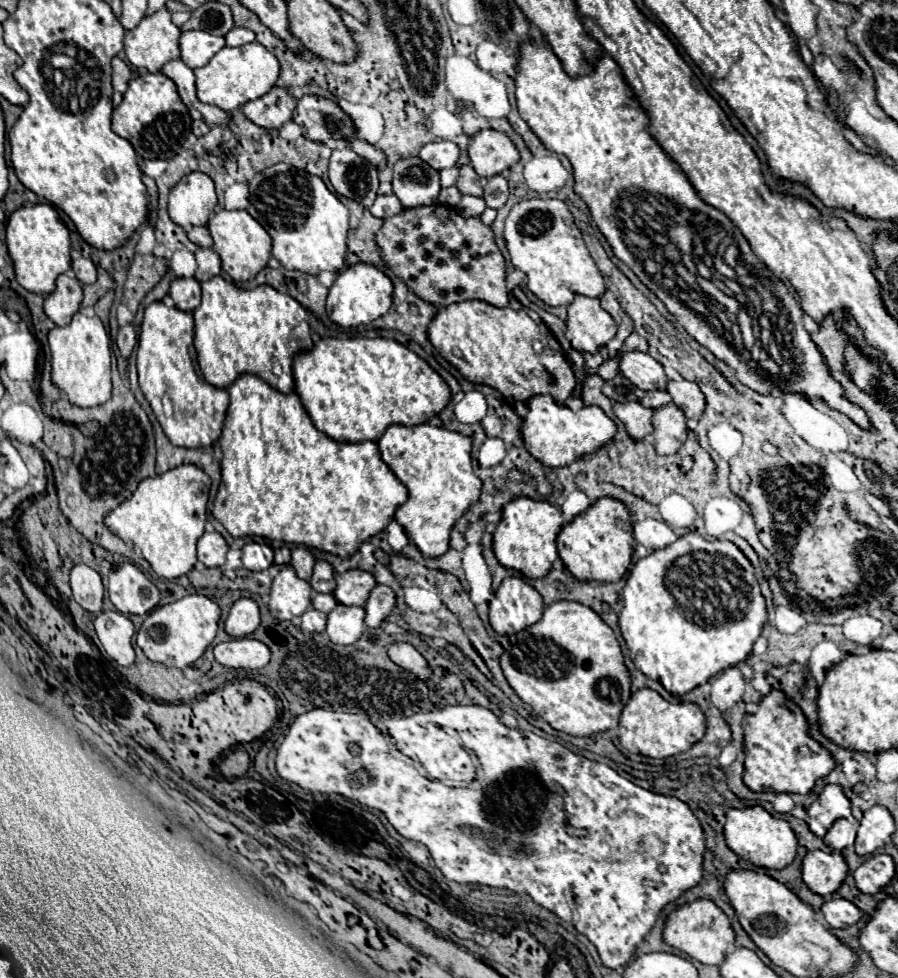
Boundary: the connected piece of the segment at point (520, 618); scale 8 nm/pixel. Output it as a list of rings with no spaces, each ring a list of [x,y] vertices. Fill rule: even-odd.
[[[508,576],[490,600],[490,626],[498,634],[516,634],[540,620],[542,596],[520,576]]]

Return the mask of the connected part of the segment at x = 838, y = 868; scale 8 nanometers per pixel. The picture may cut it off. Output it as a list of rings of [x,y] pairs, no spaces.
[[[810,850],[802,860],[802,880],[814,894],[820,894],[820,896],[834,894],[840,888],[840,884],[844,882],[846,874],[848,874],[848,866],[840,852],[830,854],[830,852],[822,852],[822,850]]]

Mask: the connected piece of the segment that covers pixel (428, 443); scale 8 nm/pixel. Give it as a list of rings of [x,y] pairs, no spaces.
[[[392,424],[378,440],[382,460],[408,488],[408,500],[396,510],[394,518],[408,538],[428,558],[442,556],[448,550],[448,538],[454,522],[478,500],[482,480],[472,468],[472,440],[442,426]]]

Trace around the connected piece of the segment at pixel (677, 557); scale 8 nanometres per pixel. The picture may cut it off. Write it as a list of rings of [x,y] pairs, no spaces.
[[[694,532],[680,536],[674,544],[656,550],[646,558],[640,558],[622,590],[622,610],[618,616],[620,632],[634,666],[648,678],[658,680],[670,694],[682,696],[710,680],[720,670],[746,660],[766,622],[764,596],[752,570],[754,566],[736,544],[706,540]]]

